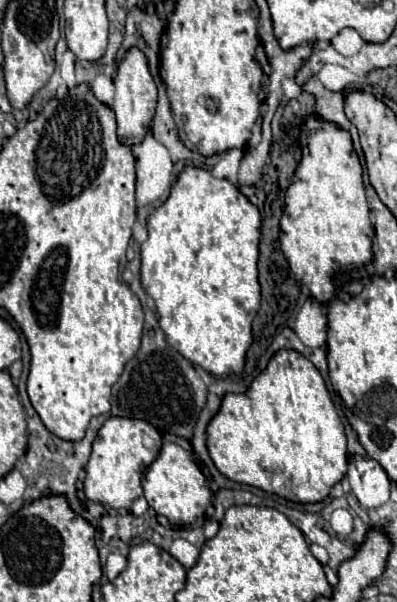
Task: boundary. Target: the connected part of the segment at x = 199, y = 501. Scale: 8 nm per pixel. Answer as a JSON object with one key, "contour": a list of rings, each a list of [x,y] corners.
{"contour":[[[169,441],[163,443],[161,453],[147,467],[147,471],[143,475],[143,491],[145,491],[145,499],[147,499],[149,507],[155,509],[157,515],[167,517],[167,521],[173,527],[191,525],[211,505],[211,491],[209,491],[207,479],[199,471],[193,453],[181,449],[177,443],[169,443]]]}

